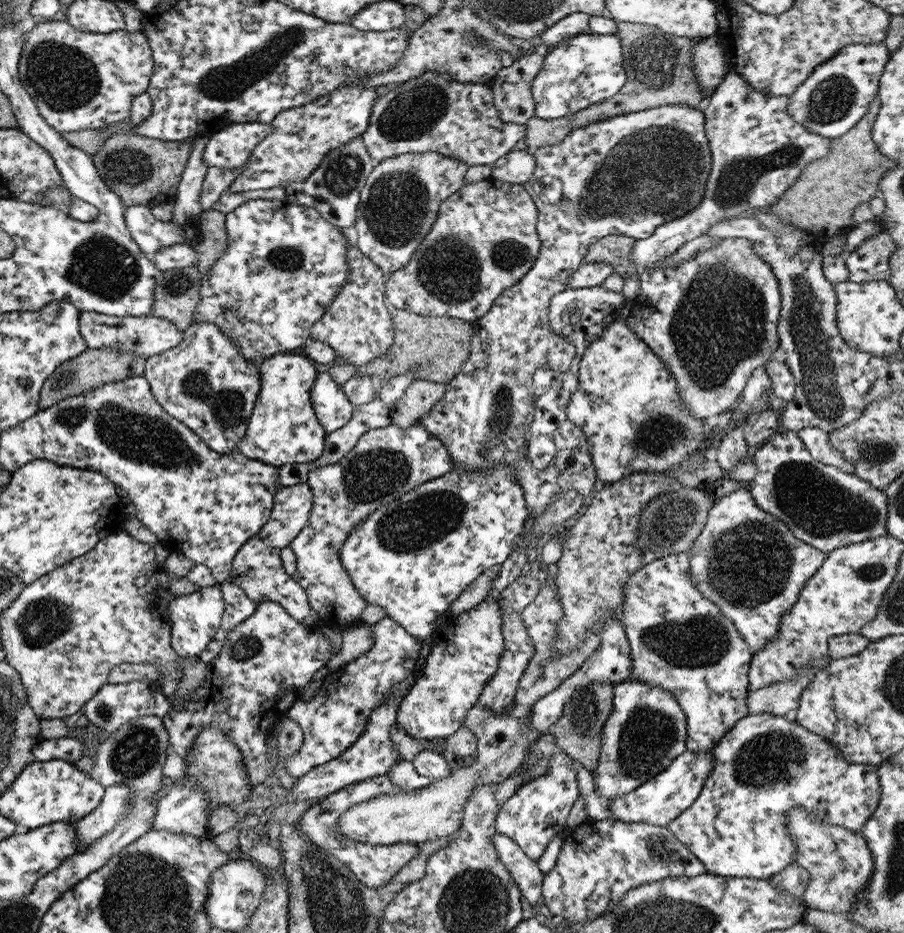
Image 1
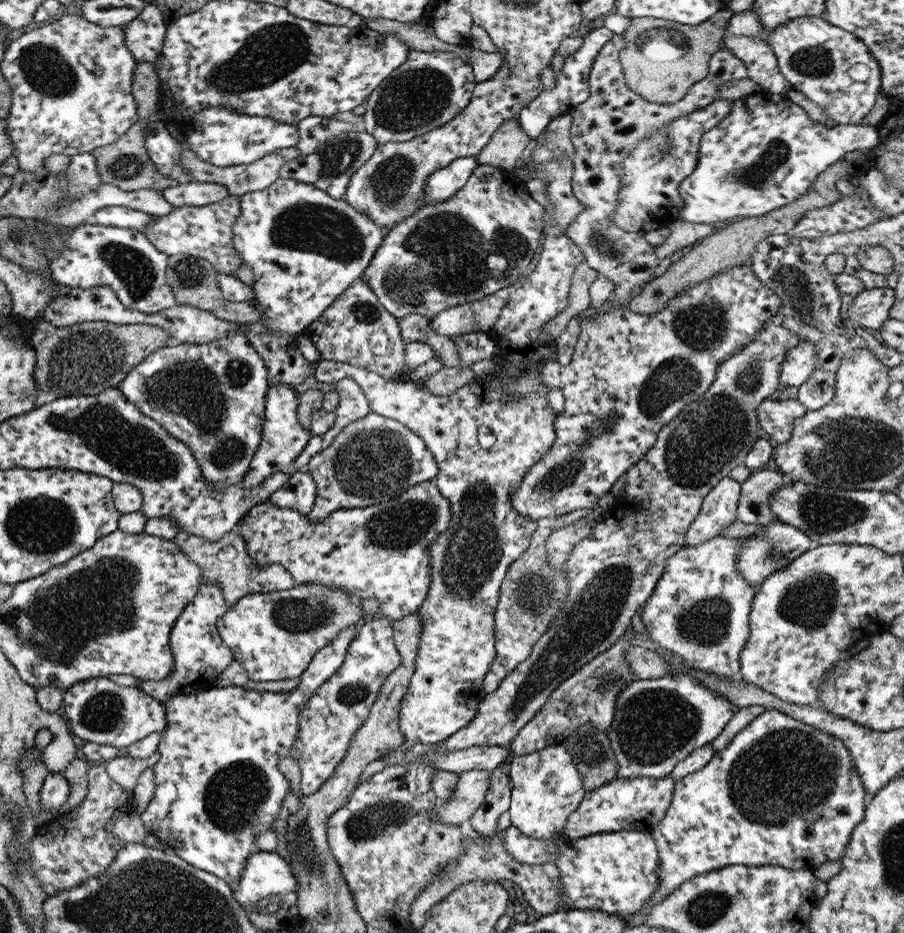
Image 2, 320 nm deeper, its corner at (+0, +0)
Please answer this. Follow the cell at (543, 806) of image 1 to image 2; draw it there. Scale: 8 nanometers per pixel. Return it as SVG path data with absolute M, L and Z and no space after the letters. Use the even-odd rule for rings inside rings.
M560 742L560 745L543 748L527 756L513 756L509 760L509 767L511 788L507 813L510 825L536 839L548 839L551 835L559 834L586 791L569 752L562 748Z

